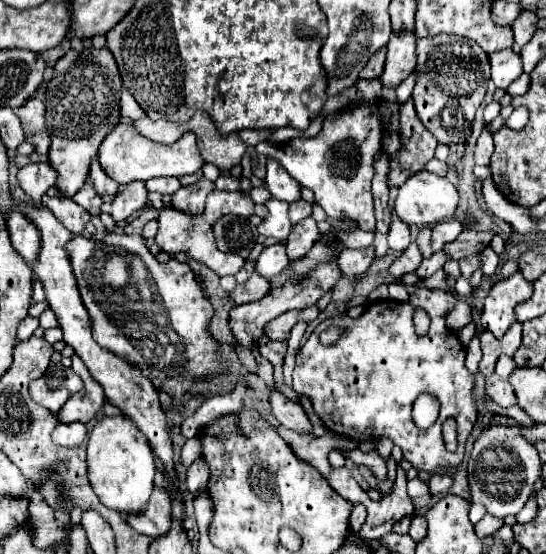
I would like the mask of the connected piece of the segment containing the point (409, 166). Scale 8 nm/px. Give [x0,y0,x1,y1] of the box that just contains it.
[388,99,438,187]

